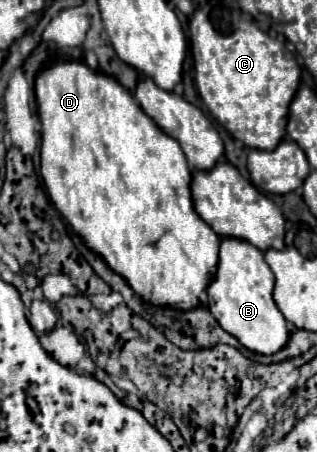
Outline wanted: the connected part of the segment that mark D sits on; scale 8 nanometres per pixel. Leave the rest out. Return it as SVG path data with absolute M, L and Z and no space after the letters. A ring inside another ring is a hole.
M57 62L57 64L45 68L35 80L35 98L37 98L37 104L39 104L39 118L41 118L41 124L43 124L43 132L41 132L41 138L43 138L43 142L41 142L41 176L43 176L47 192L49 192L49 198L53 200L55 208L65 216L65 220L71 224L73 232L115 274L119 274L145 304L149 304L149 306L167 306L167 308L175 308L175 310L195 308L199 304L201 292L209 286L209 282L213 280L213 274L217 270L219 236L203 220L199 220L199 216L193 208L193 200L191 200L193 172L187 164L187 158L185 158L179 142L173 140L171 136L167 136L161 128L157 128L143 114L143 110L139 108L135 98L119 82L115 82L107 74L93 72L91 68L87 68L81 62Z

